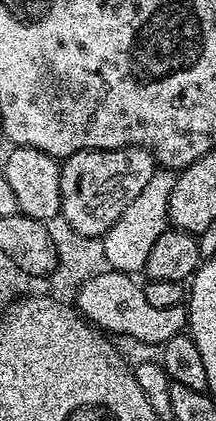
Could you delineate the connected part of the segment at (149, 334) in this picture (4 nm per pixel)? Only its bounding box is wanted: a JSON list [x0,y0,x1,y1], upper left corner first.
[76,271,188,346]

